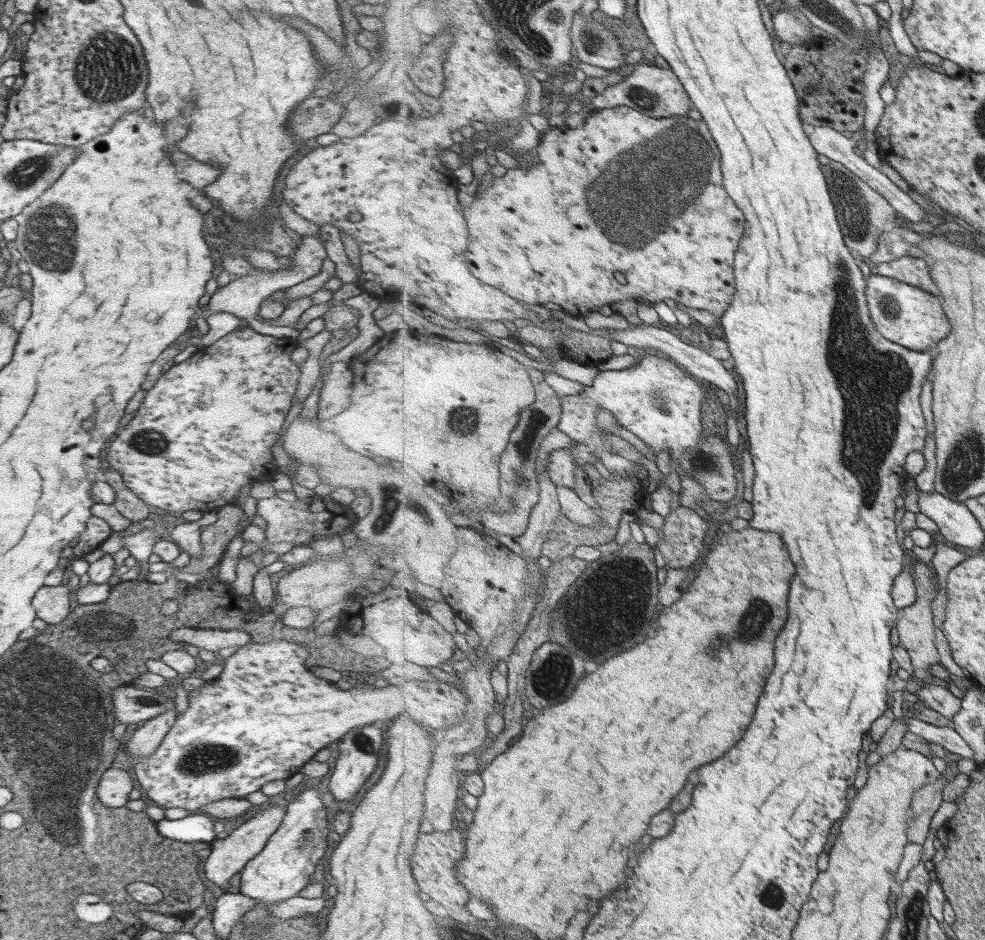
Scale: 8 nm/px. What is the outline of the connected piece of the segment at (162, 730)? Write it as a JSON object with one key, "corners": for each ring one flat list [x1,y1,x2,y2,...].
{"corners":[[167,709,159,716,138,724,134,730,133,736,127,741,127,754,131,754,136,763,137,757,149,756,154,748,160,743,160,740,167,734,171,725,175,721,175,709]]}

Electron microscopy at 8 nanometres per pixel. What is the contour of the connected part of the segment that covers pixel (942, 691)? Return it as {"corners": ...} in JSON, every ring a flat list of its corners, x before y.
{"corners":[[925,683,914,692,919,698,917,705,912,706,915,714,923,707,931,708,949,720,961,712,962,698,957,698,947,687,939,687,937,684]]}

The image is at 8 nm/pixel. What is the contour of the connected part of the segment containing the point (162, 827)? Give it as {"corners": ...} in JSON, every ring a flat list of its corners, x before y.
{"corners":[[197,812,179,820,161,819,155,822,156,831,163,837,177,842,210,843,213,833,211,816]]}

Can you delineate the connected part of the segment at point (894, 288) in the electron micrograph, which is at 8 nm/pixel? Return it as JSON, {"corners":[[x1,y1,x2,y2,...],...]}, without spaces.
{"corners":[[871,274,868,277,867,300,876,329,891,342,911,350,928,352,951,334,952,324,943,308,944,298,915,285,890,276]]}

